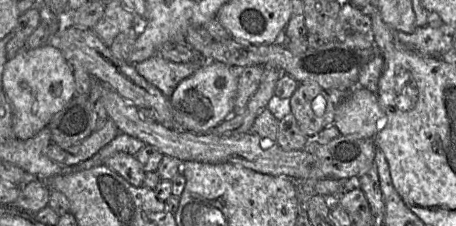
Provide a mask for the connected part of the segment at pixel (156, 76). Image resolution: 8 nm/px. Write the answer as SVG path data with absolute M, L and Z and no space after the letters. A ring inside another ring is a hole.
M154 55L134 64L136 71L147 82L158 88L169 98L177 85L185 78L191 76L200 66L200 62L176 63L159 55Z

